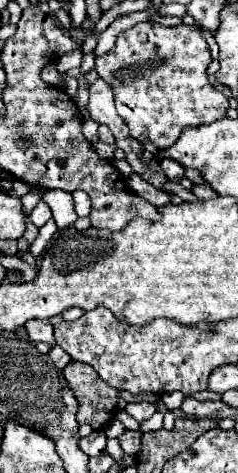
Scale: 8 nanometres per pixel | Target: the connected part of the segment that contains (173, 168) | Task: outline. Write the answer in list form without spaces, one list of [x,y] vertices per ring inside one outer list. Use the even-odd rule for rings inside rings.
[[[163,158],[161,160],[161,168],[165,170],[165,176],[169,180],[173,180],[173,182],[179,182],[181,178],[185,178],[185,168],[179,162],[171,160],[171,158]]]

